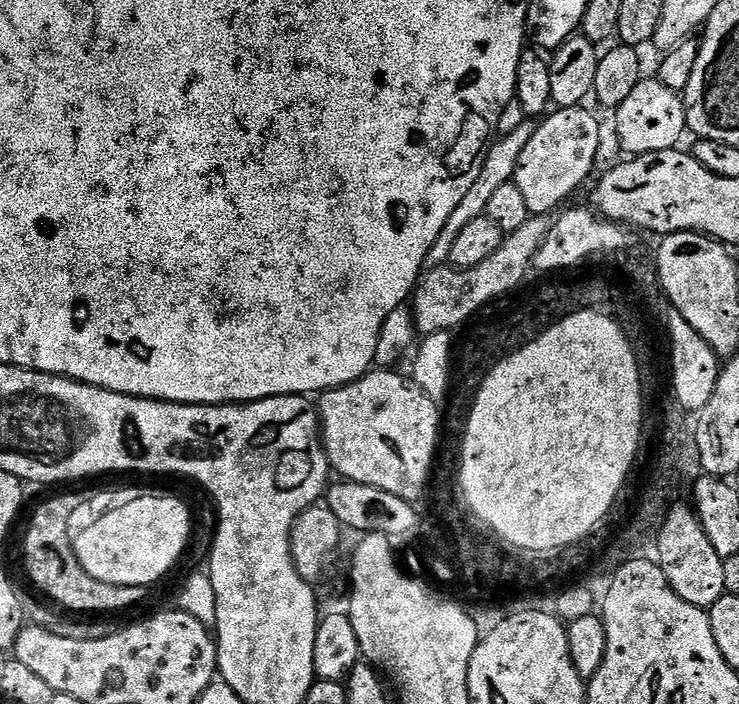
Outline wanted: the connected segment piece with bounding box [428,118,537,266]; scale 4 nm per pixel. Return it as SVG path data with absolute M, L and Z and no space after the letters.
M524 118L521 119L521 121L521 124L518 125L517 128L510 129L500 141L497 139L495 143L485 151L480 162L480 169L478 170L478 182L474 182L474 186L470 186L469 192L462 197L462 202L458 202L458 207L454 210L454 214L450 214L446 226L442 226L442 234L438 234L438 242L434 242L434 246L430 246L430 254L428 255L429 265L447 265L450 249L453 248L454 241L458 239L458 234L461 230L465 228L469 222L474 222L474 218L478 218L487 213L491 196L494 195L501 186L513 183L518 158L526 146L526 142L530 142L530 138L536 133L537 121L535 119Z

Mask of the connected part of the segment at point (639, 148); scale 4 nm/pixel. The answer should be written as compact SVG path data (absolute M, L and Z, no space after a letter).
M659 78L641 79L640 84L630 90L626 102L615 109L614 116L616 136L621 146L632 156L670 150L677 147L681 143L679 140L686 136L688 119L681 93L670 90Z

